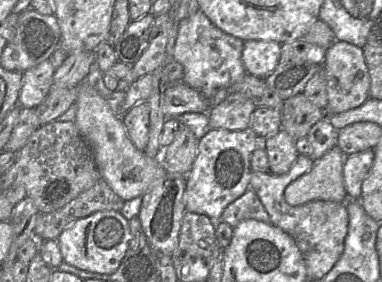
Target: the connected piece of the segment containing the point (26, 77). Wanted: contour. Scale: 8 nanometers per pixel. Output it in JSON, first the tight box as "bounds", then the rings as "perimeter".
{"bounds":[18,60,56,108],"perimeter":[[[45,60],[22,72],[22,86],[18,96],[21,108],[36,108],[49,93],[56,68]]]}

